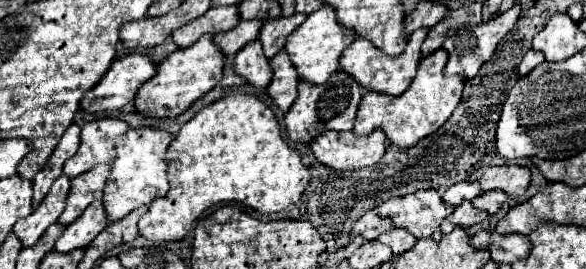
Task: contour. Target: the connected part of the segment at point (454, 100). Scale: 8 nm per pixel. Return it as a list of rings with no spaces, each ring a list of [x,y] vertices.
[[[437,49],[429,57],[423,57],[413,83],[401,95],[381,95],[377,91],[365,93],[365,97],[359,103],[353,131],[357,135],[367,135],[373,129],[381,129],[385,131],[391,143],[403,149],[413,147],[419,139],[435,133],[459,105],[463,83],[465,83],[463,77],[443,77],[447,59],[449,59],[449,53],[445,49]]]

